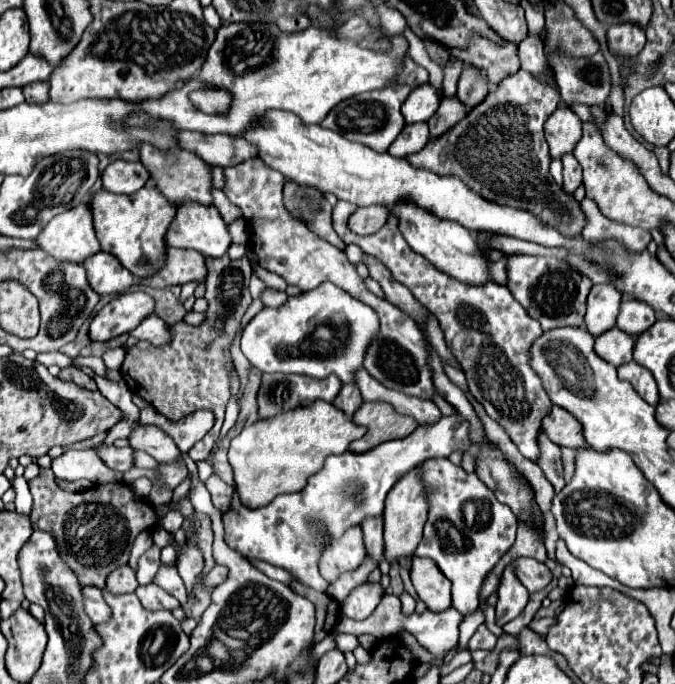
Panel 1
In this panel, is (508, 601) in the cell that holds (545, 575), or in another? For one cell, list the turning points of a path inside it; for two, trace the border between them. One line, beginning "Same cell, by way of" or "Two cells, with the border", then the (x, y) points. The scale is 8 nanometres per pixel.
Two cells, with the border (512, 564), (512, 567), (514, 567), (516, 579), (519, 580), (519, 582), (530, 593)

